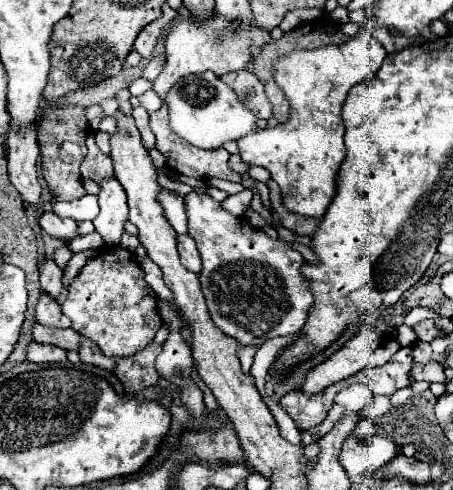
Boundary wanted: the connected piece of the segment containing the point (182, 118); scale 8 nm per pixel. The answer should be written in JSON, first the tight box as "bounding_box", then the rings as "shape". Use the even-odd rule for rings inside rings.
{"bounding_box":[165,72,257,150],"shape":[[[201,72],[181,80],[181,84],[169,90],[169,96],[165,102],[169,104],[169,118],[175,134],[179,134],[187,142],[203,150],[223,148],[225,142],[231,142],[231,140],[237,142],[239,138],[257,130],[255,114],[251,114],[251,110],[247,110],[247,106],[239,102],[235,90],[231,90],[213,72]]]}

